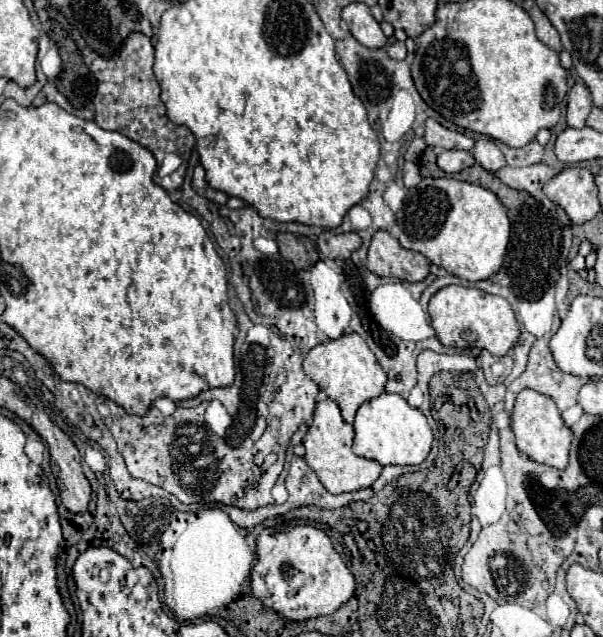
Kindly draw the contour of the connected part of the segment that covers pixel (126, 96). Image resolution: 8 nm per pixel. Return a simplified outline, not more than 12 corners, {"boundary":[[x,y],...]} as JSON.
{"boundary":[[131,32],[95,56],[97,126],[155,158],[183,160],[157,184],[181,188],[195,136],[173,124],[153,76],[151,38]]}

